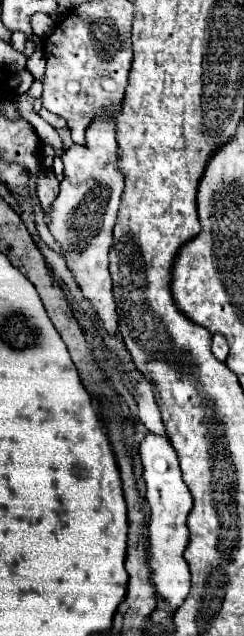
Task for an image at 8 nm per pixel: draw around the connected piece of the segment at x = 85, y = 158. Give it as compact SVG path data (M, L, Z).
M121 107L113 113L113 117L107 117L105 113L97 113L93 123L87 129L87 145L73 145L65 151L63 163L65 163L65 179L61 181L61 191L57 199L49 207L49 231L55 237L55 241L61 245L61 257L67 261L67 269L71 271L75 283L79 285L83 297L89 301L93 315L101 323L101 329L105 329L111 337L119 335L119 323L117 323L117 305L113 299L113 283L109 275L109 249L113 245L113 225L119 211L119 201L123 193L123 177L117 169L117 141L115 141L115 119L119 115Z

